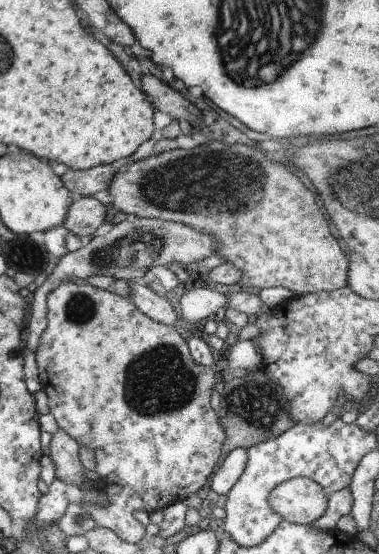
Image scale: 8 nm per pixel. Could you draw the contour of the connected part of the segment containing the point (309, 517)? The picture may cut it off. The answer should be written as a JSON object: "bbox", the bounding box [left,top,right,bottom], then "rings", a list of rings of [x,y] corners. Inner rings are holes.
{"bbox":[269,478,329,526],"rings":[[[293,478],[275,486],[269,494],[269,506],[289,524],[309,526],[327,510],[329,496],[309,478]]]}

